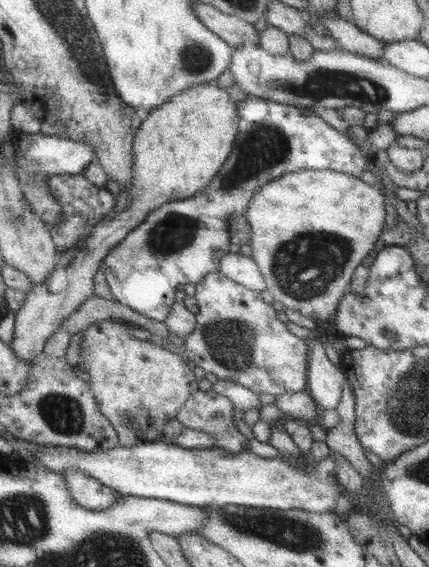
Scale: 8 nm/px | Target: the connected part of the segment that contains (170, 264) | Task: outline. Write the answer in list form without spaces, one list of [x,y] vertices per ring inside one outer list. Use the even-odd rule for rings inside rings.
[[[247,95],[244,100],[237,101],[236,108],[239,114],[238,134],[230,154],[220,170],[210,179],[208,186],[190,195],[188,199],[171,200],[152,210],[103,259],[102,273],[114,300],[146,318],[163,323],[174,302],[178,284],[196,285],[206,274],[218,272],[220,258],[228,254],[230,244],[230,235],[227,234],[228,218],[244,216],[254,191],[264,182],[280,174],[302,169],[328,169],[359,178],[362,171],[370,165],[371,158],[364,145],[356,144],[346,134],[338,132],[318,115],[308,111],[307,107],[290,106]]]

